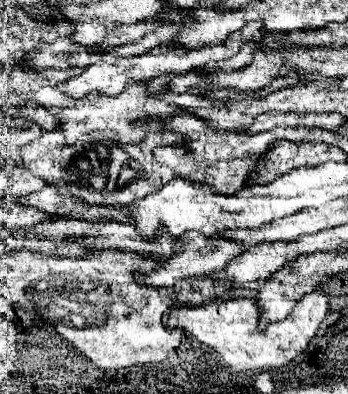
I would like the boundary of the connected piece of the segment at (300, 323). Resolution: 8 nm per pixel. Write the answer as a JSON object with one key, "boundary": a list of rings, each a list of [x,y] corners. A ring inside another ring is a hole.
{"boundary":[[[313,291],[305,295],[293,311],[277,323],[267,323],[265,331],[261,325],[261,309],[257,307],[255,297],[239,297],[239,299],[227,299],[221,303],[209,303],[209,305],[197,305],[197,307],[173,307],[171,319],[173,327],[181,327],[189,331],[193,337],[197,337],[201,343],[215,349],[227,367],[231,367],[235,373],[261,373],[270,372],[289,361],[293,361],[299,353],[305,351],[309,341],[315,337],[321,321],[325,319],[329,311],[329,293]]]}

